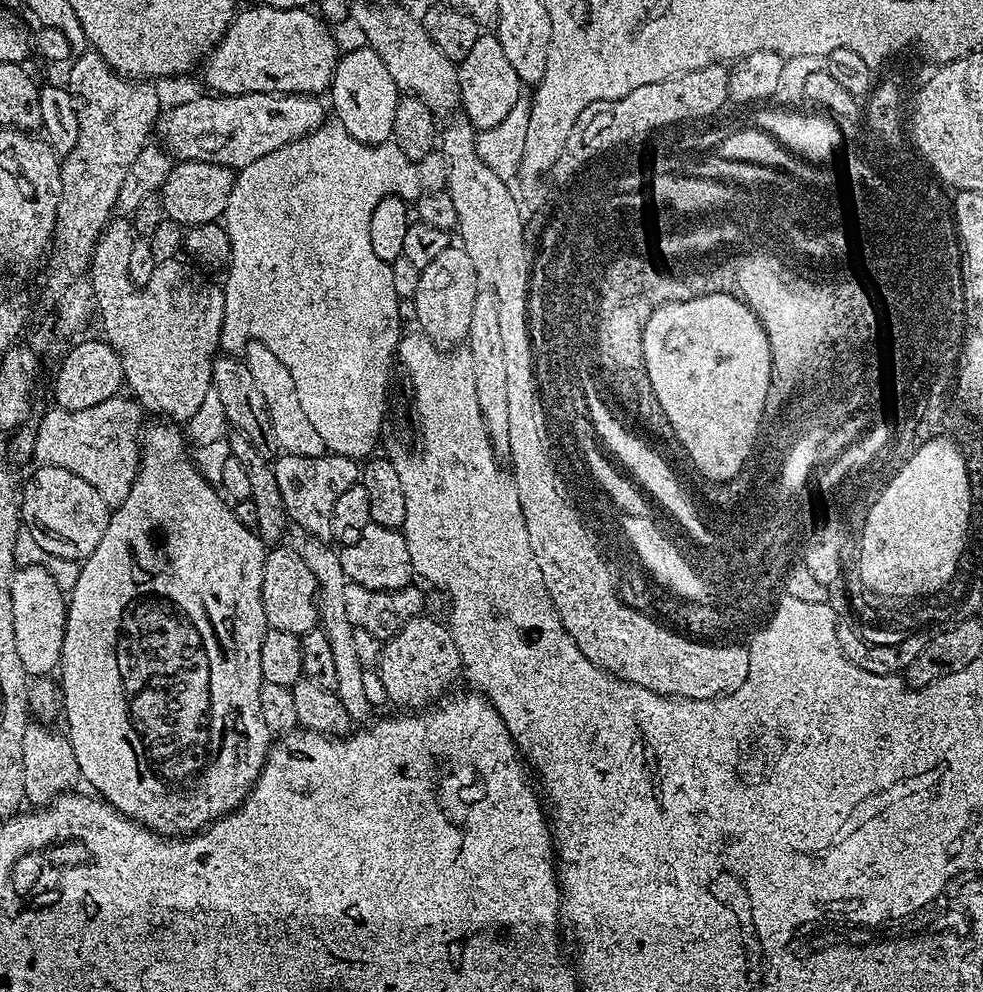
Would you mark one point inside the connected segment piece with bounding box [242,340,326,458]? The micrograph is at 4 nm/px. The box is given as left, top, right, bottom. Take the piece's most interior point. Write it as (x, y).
(294, 433)

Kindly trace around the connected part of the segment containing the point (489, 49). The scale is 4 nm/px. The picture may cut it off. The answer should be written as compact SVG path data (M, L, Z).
M482 34L478 42L470 46L470 54L466 54L466 58L459 61L458 67L463 119L477 130L494 127L502 122L522 95L522 85L495 35Z

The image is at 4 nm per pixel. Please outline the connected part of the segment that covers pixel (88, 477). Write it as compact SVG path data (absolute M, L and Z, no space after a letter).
M118 395L106 402L98 402L98 406L90 406L90 410L74 410L73 412L52 406L49 407L49 412L41 418L40 424L35 425L35 459L40 464L62 466L70 470L70 474L78 474L78 478L90 482L90 486L94 486L94 490L102 494L102 502L106 502L109 506L115 506L124 501L126 494L130 494L130 486L134 486L136 475L140 472L142 409L135 399L124 399L123 395Z

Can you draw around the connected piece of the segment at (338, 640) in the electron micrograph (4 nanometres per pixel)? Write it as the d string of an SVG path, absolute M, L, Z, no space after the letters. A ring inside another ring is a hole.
M311 538L303 541L305 544L298 548L301 558L310 566L312 577L316 579L318 589L318 603L320 605L319 627L324 629L326 638L330 638L330 651L334 654L334 674L338 678L336 693L346 706L346 714L351 716L353 721L364 722L368 712L373 711L370 702L366 702L366 693L362 686L362 674L365 668L362 662L358 662L358 653L354 650L354 628L350 618L346 618L346 586L348 580L342 574L342 562L340 553L331 543Z

